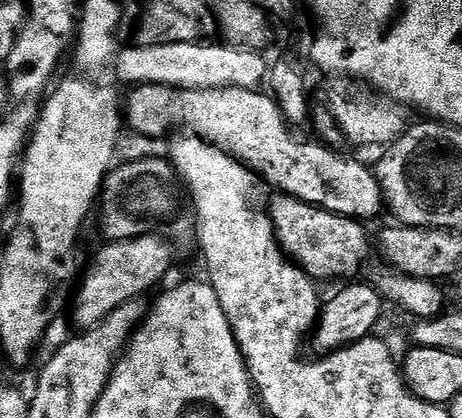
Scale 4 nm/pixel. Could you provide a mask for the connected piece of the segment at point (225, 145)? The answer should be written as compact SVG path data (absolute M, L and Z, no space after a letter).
M138 85L134 89L129 103L124 103L123 110L127 115L127 126L145 138L161 138L172 126L193 126L192 133L204 138L212 146L230 154L237 161L248 166L258 179L270 182L282 195L298 198L312 206L335 212L344 218L366 220L373 218L383 210L381 186L377 183L376 173L353 158L344 158L336 154L334 147L320 141L304 142L298 131L286 122L283 112L277 107L268 93L261 94L260 89L244 90L238 86L221 86L217 90L188 90L165 85Z

